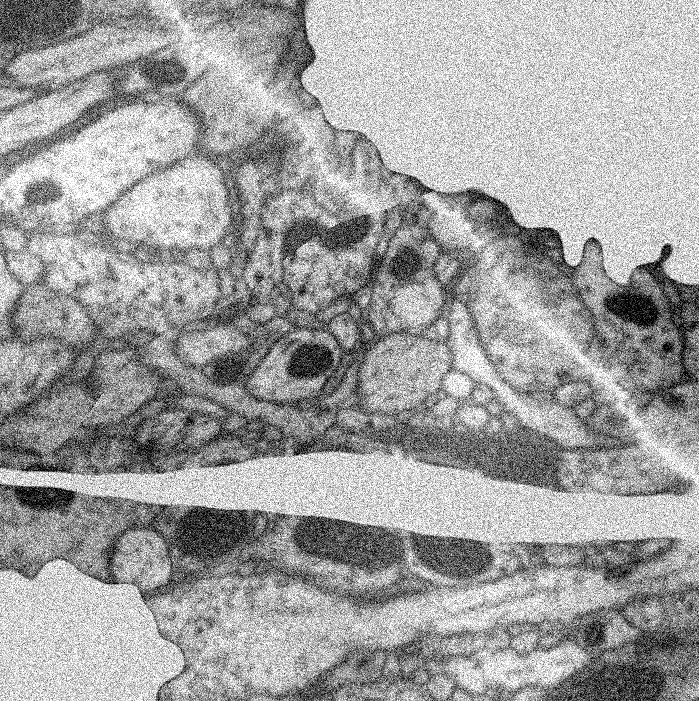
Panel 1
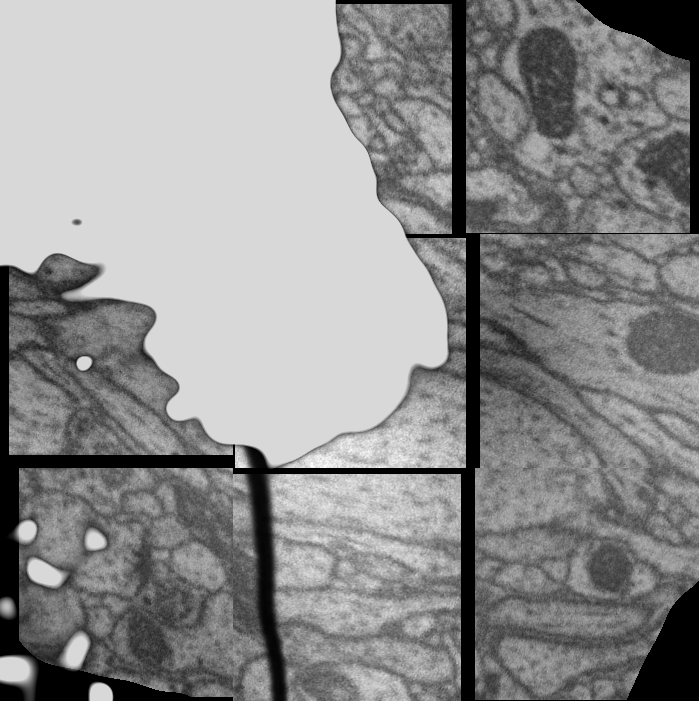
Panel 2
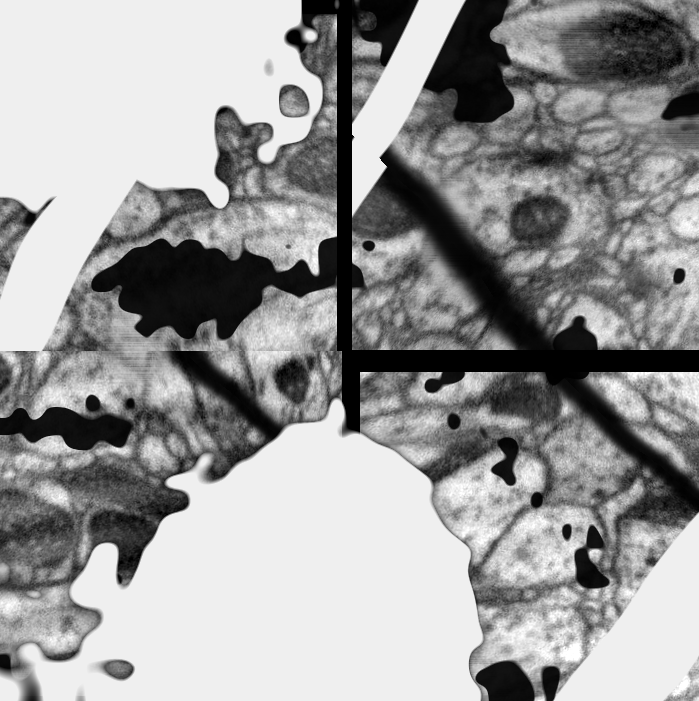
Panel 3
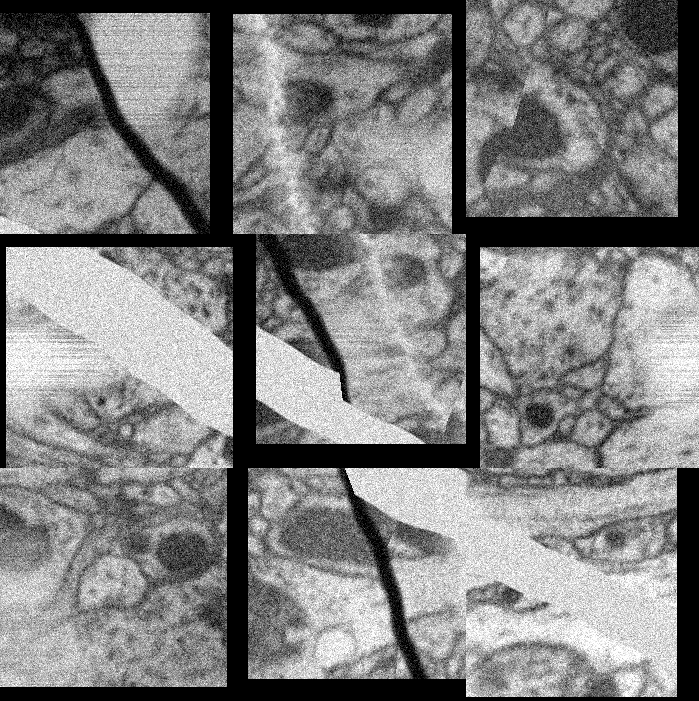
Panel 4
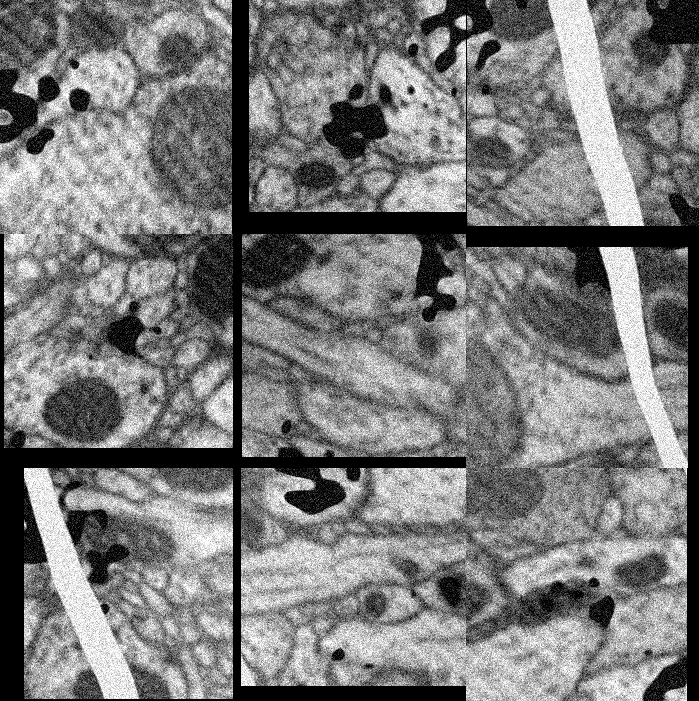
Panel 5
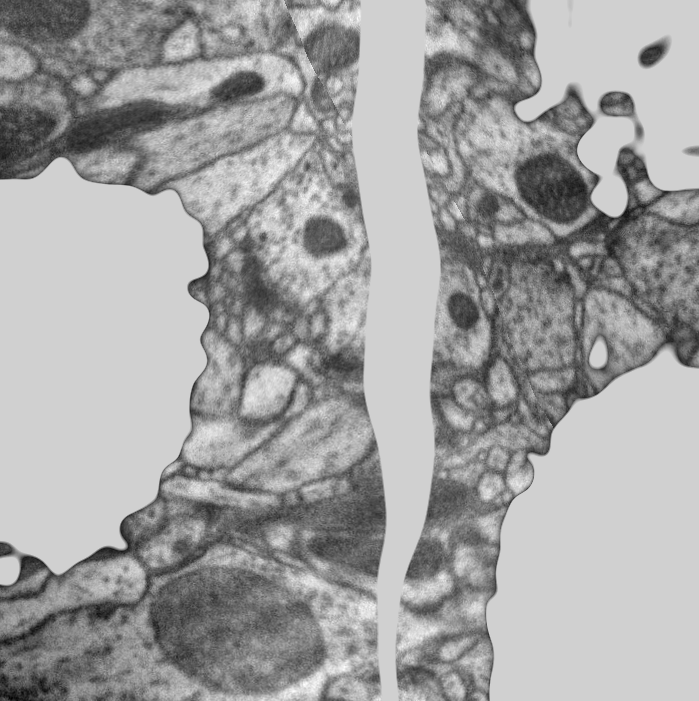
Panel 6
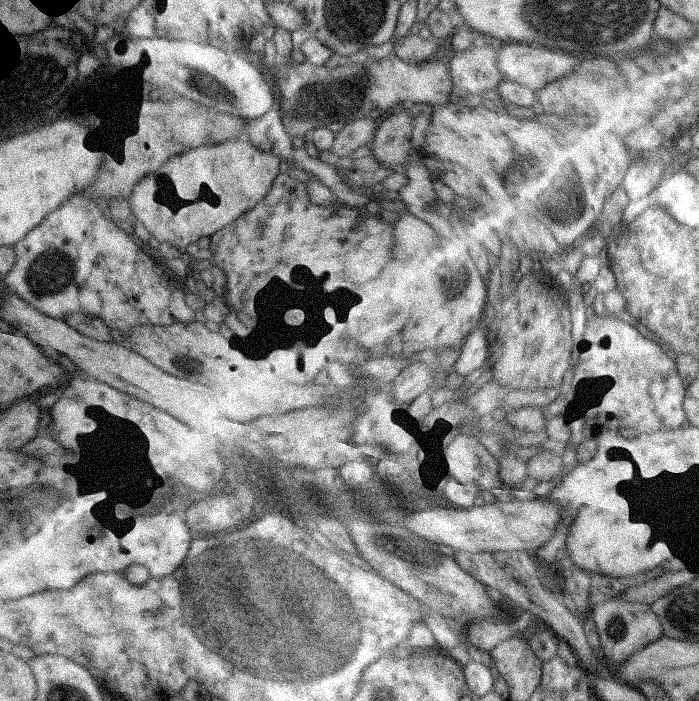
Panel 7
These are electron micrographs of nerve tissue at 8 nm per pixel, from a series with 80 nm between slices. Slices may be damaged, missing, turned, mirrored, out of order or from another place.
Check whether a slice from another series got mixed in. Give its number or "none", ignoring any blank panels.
2

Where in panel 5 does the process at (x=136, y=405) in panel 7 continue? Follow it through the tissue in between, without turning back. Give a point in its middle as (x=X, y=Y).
(x=336, y=418)

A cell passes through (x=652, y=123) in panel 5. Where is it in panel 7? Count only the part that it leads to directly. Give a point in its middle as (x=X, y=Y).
(x=410, y=385)

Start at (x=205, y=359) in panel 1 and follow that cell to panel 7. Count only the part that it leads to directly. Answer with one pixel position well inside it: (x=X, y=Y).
(x=196, y=354)

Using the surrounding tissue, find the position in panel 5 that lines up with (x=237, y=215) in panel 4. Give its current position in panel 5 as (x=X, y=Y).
(x=53, y=626)

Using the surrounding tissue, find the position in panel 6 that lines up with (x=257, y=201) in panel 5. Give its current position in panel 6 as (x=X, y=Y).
(x=506, y=486)

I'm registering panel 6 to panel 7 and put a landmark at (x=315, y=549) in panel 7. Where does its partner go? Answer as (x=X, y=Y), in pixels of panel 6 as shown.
(x=276, y=567)

